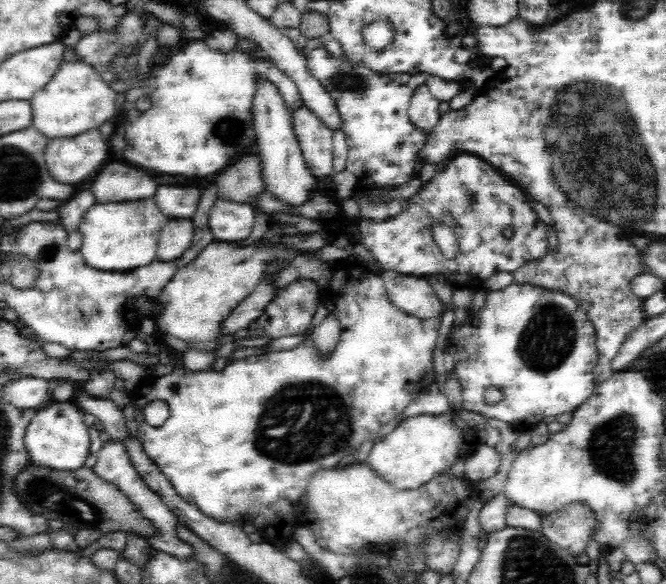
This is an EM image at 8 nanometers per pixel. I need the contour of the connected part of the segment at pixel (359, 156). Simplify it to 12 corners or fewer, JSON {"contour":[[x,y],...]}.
{"contour":[[324,47],[308,71],[334,99],[346,170],[385,191],[412,182],[429,135],[412,90]]}

